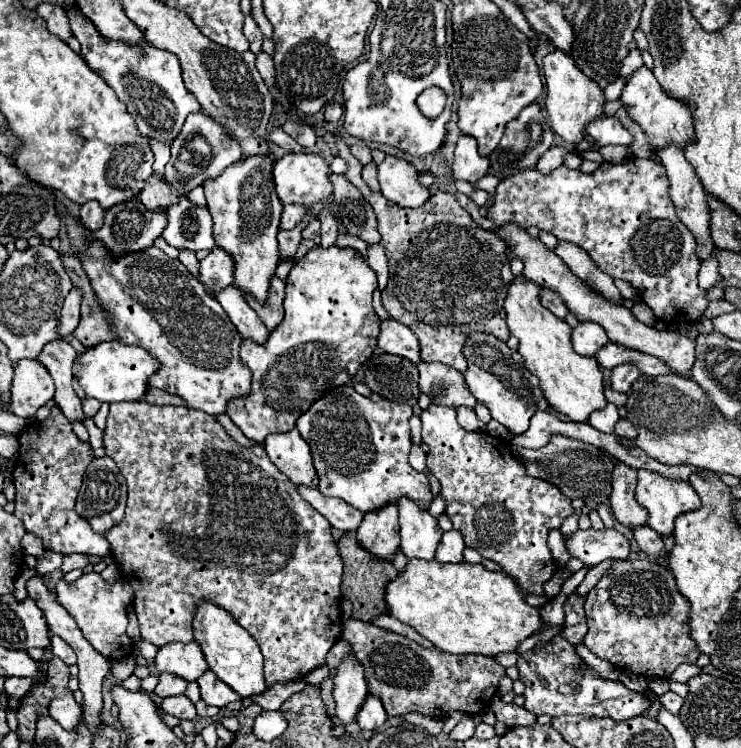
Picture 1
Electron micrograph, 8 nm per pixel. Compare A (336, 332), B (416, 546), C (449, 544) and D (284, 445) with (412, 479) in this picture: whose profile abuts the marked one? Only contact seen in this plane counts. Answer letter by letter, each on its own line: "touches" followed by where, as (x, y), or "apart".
A: touches (318, 399)
B: touches (414, 499)
C: apart
D: touches (311, 454)

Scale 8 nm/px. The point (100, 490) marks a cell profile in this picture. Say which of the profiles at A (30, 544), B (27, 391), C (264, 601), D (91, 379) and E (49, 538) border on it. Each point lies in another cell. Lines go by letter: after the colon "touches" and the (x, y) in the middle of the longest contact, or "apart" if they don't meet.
A: apart
B: apart
C: touches (126, 491)
D: apart
E: touches (77, 498)

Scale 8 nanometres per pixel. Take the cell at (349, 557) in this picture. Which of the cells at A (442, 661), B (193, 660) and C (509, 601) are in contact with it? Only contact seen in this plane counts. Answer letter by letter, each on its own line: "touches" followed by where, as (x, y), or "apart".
A: touches (360, 620)
B: apart
C: touches (384, 592)

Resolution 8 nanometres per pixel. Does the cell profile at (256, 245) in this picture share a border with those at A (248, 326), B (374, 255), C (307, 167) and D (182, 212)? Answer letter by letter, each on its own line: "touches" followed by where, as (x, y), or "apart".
A: touches (239, 289)
B: apart
C: touches (274, 184)
D: touches (212, 224)

